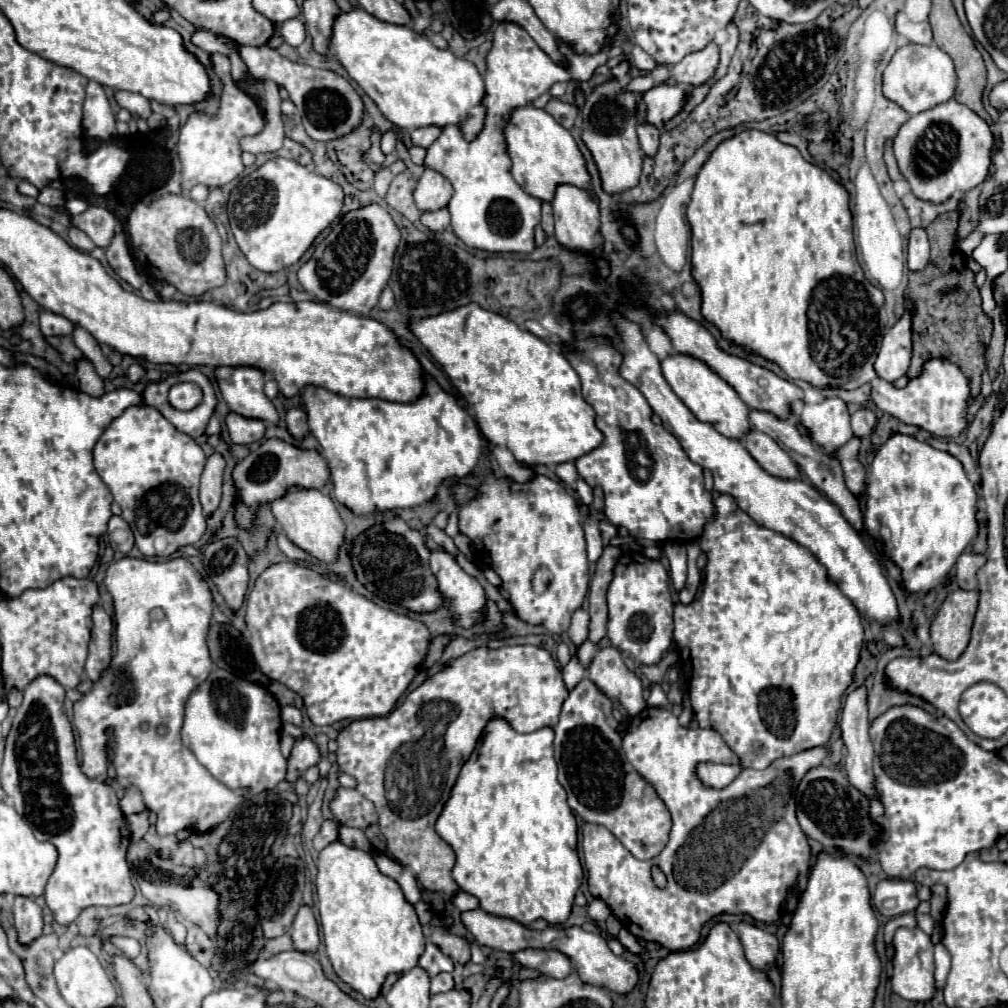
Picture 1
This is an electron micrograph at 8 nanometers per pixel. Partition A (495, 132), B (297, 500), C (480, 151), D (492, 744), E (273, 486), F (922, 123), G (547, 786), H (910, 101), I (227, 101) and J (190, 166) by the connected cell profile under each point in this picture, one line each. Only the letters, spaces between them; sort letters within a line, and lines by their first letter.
A C
B
D G
E
F
H
I J

